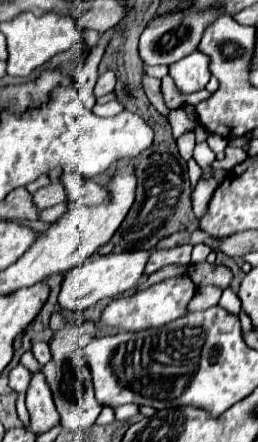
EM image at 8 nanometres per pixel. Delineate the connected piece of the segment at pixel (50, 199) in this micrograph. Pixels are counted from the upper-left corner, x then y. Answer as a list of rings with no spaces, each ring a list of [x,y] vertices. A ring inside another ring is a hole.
[[[51,182],[49,186],[37,190],[33,198],[35,198],[37,206],[39,206],[41,210],[45,210],[45,208],[51,208],[51,206],[55,206],[55,204],[65,202],[65,200],[67,200],[67,194],[65,194],[65,188],[61,186],[61,182]]]

